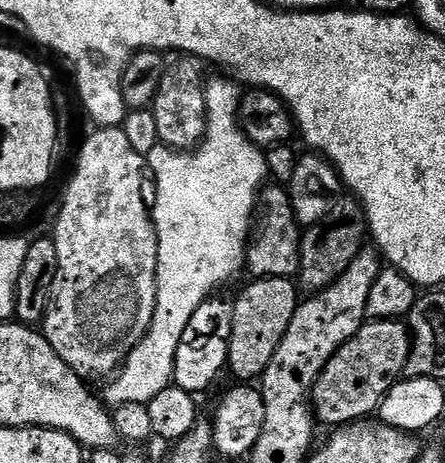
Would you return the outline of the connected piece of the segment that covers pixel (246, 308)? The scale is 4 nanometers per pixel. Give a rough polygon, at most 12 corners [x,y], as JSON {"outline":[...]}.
{"outline":[[269,277],[233,299],[227,367],[255,381],[293,321],[301,291]]}

